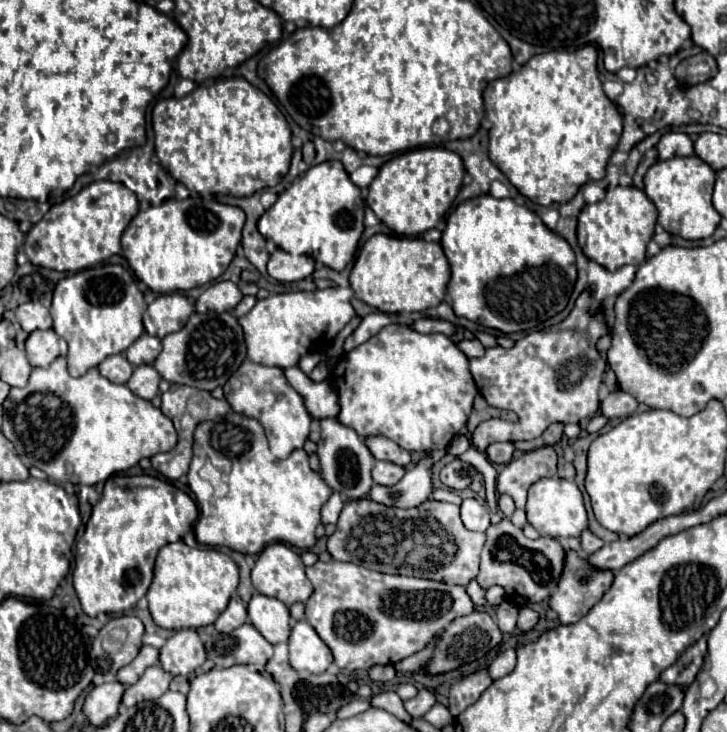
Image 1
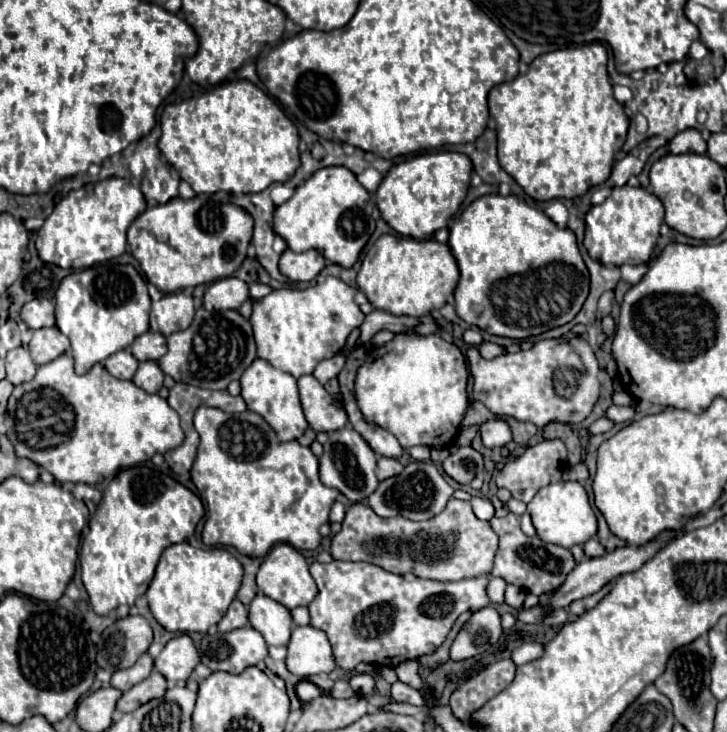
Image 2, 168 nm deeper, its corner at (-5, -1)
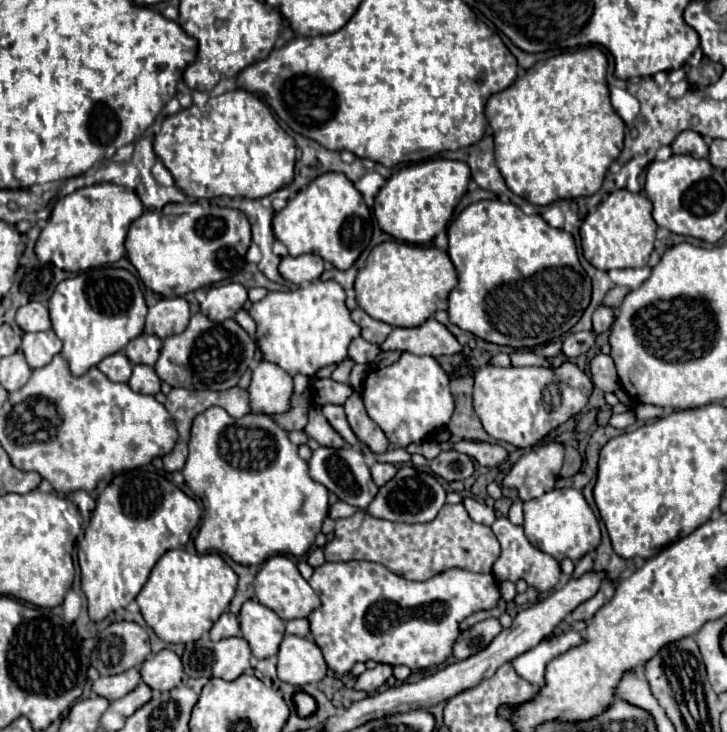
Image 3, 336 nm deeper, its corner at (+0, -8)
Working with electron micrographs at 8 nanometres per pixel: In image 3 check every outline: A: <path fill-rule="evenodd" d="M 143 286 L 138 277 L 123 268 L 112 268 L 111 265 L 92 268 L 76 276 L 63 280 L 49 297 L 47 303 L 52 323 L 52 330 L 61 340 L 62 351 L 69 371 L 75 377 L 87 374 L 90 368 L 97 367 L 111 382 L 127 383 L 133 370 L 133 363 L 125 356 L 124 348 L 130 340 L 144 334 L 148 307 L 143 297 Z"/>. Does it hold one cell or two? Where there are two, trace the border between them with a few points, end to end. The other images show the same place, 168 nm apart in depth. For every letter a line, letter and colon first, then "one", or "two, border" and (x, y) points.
A: two, border (123, 351), (112, 352), (105, 356), (96, 366)

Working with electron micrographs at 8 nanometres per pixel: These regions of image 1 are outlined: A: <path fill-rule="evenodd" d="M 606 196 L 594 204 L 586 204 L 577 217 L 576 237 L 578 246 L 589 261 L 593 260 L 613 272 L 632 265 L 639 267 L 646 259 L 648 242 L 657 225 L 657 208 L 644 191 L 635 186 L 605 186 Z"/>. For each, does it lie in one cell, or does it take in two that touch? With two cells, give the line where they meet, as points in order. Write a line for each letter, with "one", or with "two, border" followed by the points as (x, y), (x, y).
A: one

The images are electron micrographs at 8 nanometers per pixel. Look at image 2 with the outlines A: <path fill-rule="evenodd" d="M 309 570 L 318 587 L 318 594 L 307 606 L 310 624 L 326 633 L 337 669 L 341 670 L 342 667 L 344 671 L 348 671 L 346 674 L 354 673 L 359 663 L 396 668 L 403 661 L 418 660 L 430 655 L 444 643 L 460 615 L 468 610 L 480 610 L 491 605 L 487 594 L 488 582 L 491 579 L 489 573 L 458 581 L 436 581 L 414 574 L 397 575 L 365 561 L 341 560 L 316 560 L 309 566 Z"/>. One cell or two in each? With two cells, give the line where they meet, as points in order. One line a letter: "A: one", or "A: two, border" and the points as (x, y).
A: one

